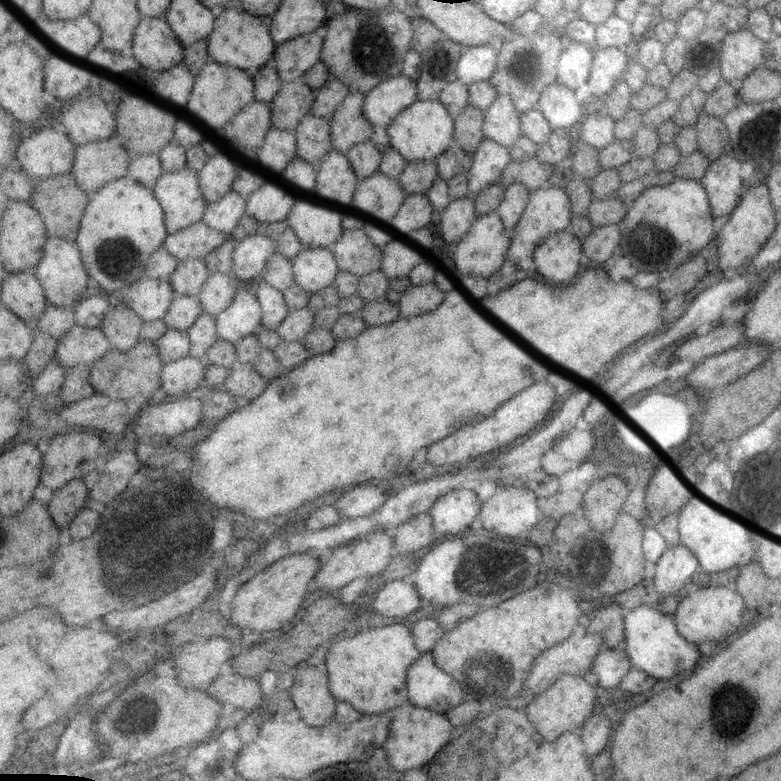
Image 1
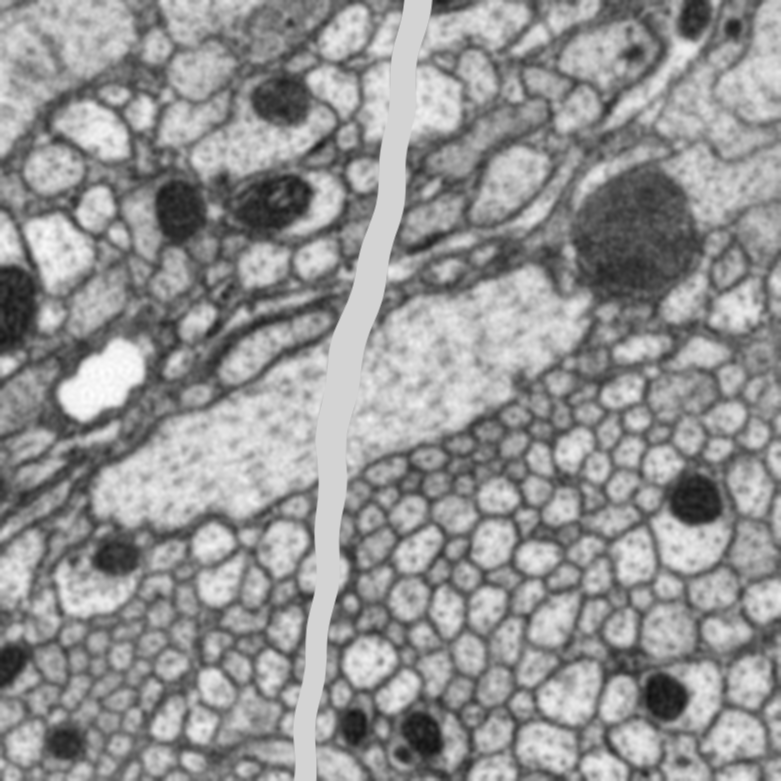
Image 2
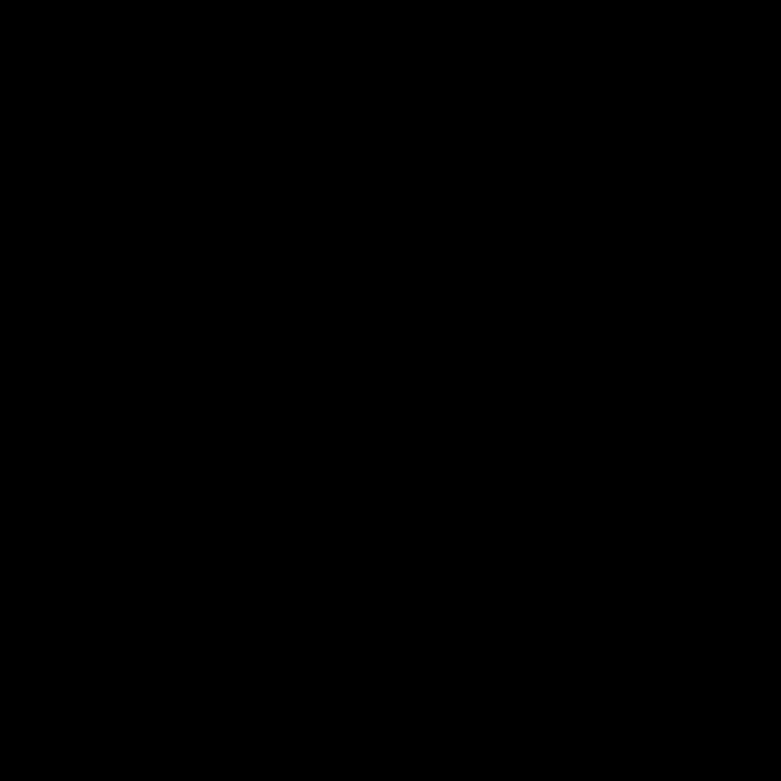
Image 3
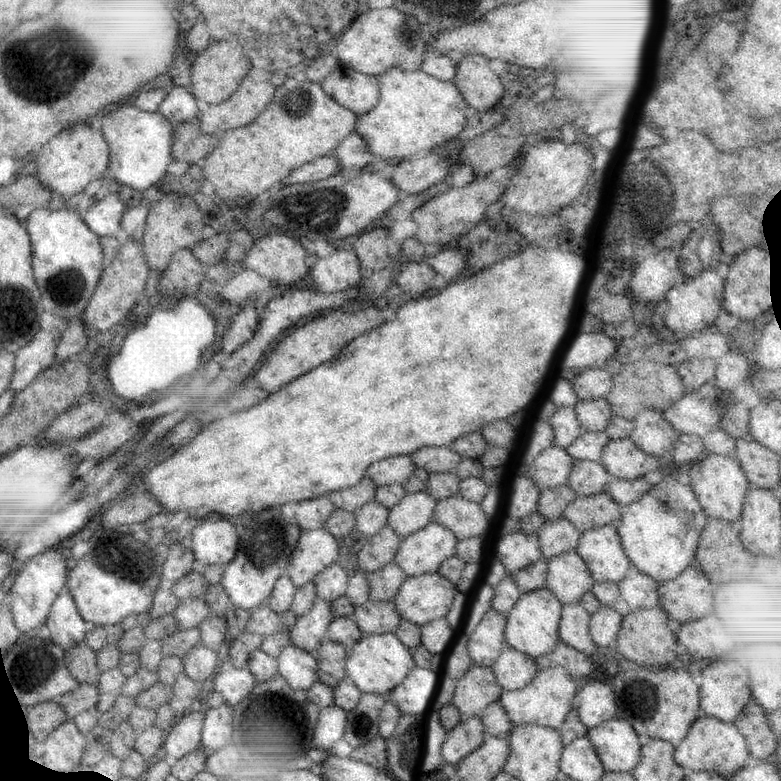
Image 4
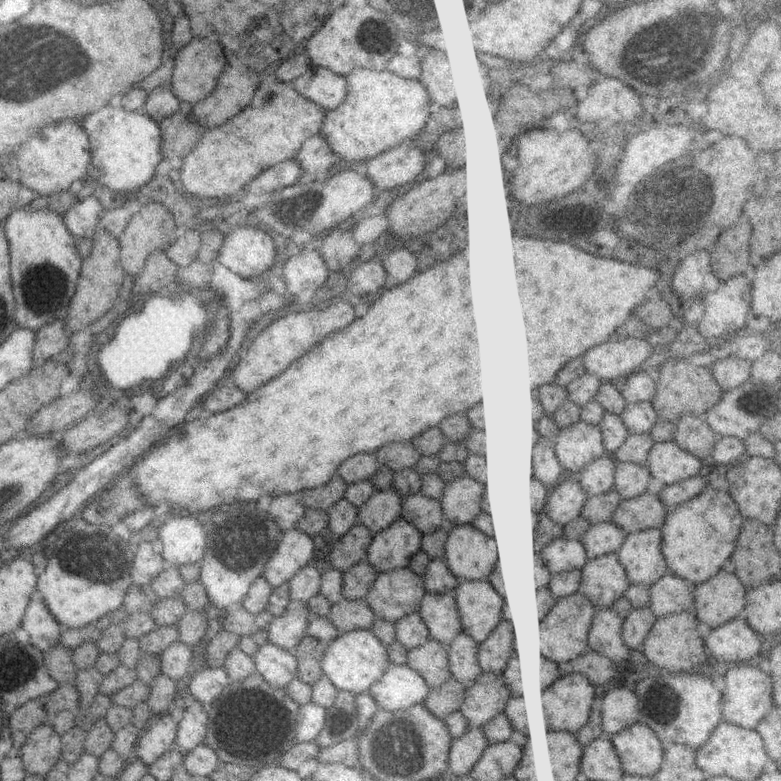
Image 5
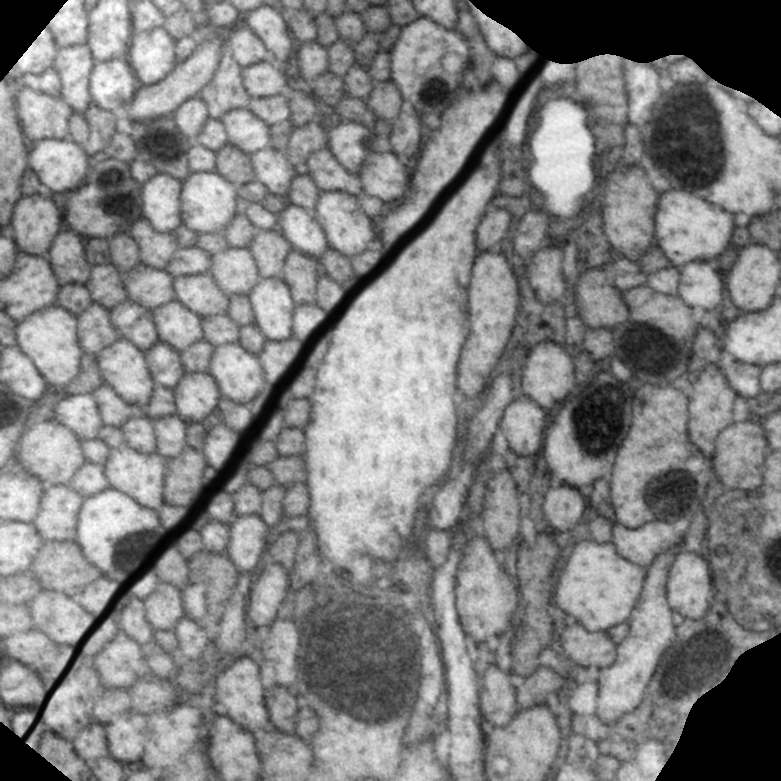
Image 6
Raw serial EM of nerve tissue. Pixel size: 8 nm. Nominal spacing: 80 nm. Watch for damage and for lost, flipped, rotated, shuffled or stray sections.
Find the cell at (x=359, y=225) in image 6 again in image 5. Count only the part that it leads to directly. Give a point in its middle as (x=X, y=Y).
(x=294, y=550)

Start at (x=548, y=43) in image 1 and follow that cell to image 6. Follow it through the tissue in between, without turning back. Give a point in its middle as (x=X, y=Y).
(x=226, y=90)

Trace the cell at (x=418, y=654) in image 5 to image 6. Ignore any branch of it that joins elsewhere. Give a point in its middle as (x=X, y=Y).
(x=156, y=247)

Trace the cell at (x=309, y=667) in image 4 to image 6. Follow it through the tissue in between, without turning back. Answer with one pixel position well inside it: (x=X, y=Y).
(x=244, y=130)

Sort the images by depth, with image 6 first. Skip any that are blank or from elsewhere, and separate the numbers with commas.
6, 2, 1, 4, 5

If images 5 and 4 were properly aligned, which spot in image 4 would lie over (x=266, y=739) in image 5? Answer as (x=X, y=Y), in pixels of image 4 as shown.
(x=289, y=740)

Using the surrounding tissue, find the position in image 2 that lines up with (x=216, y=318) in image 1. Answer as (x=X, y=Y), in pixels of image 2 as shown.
(x=596, y=448)

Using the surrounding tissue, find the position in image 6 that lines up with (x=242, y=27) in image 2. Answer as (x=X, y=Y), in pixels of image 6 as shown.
(x=755, y=511)

